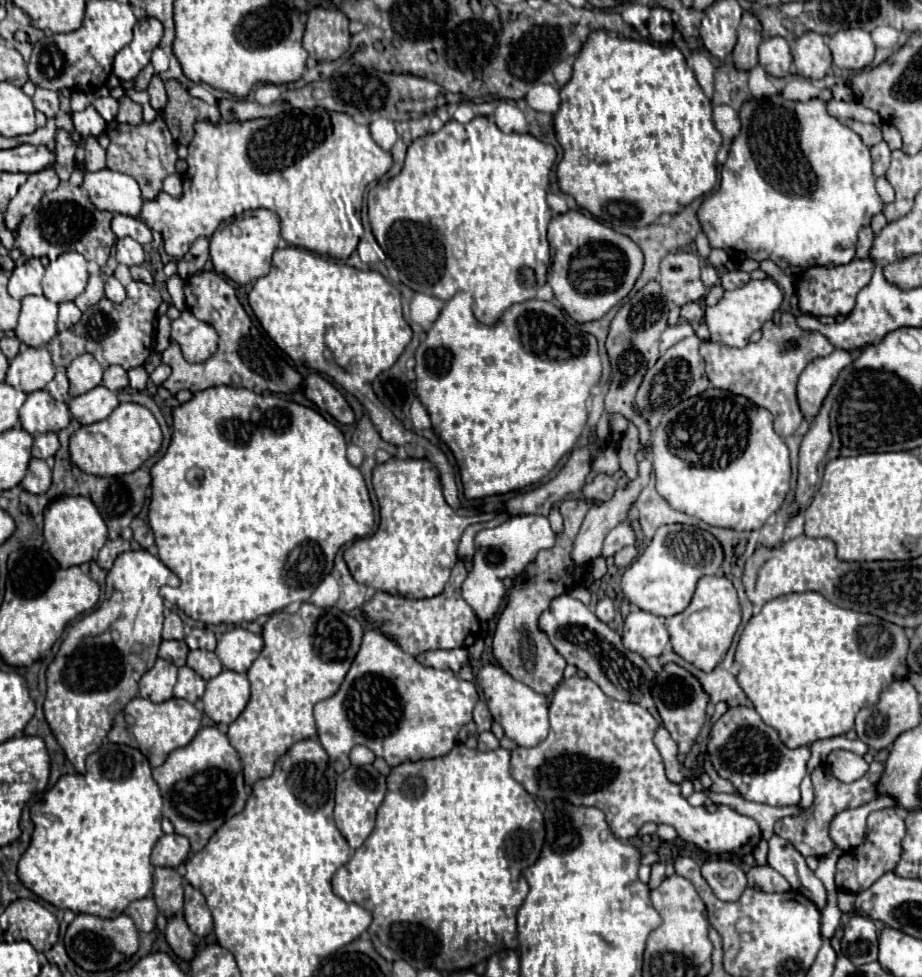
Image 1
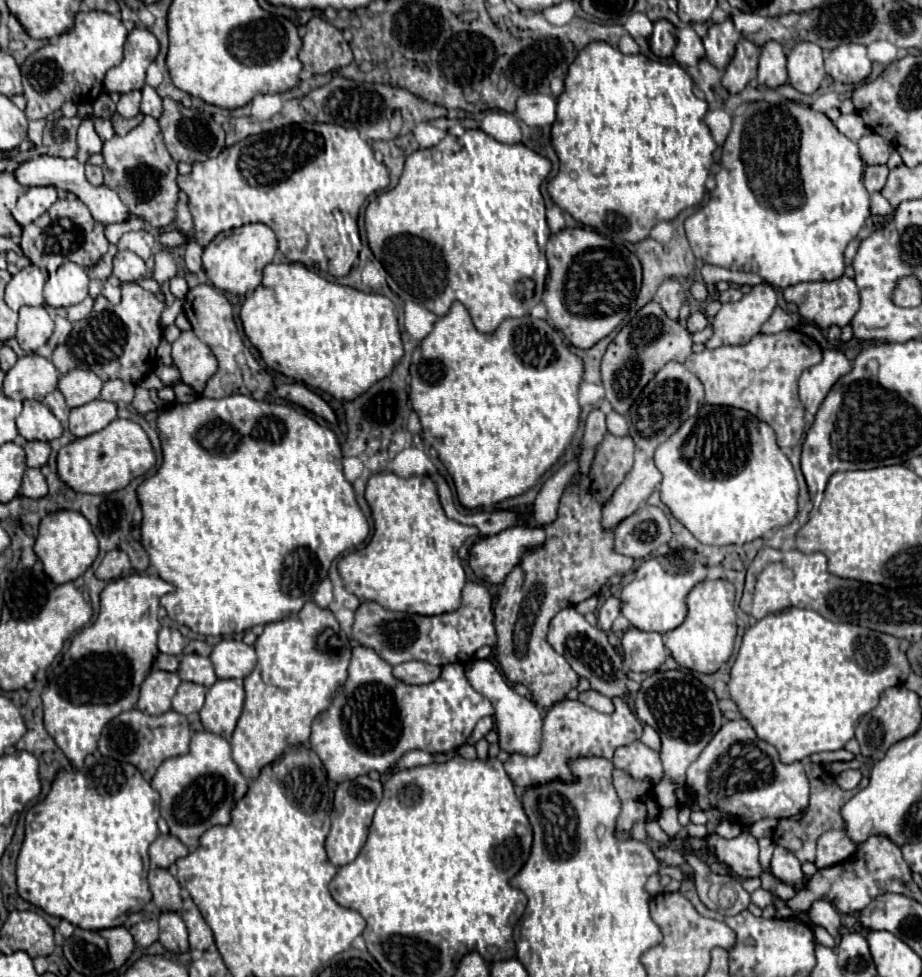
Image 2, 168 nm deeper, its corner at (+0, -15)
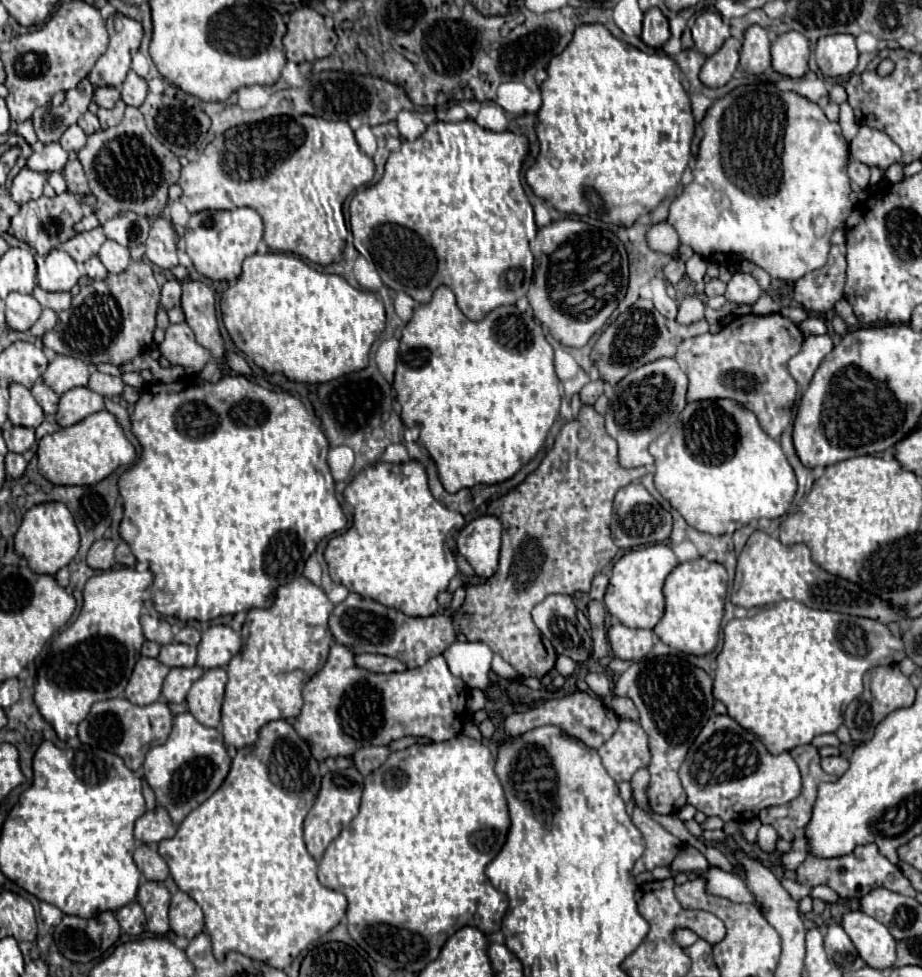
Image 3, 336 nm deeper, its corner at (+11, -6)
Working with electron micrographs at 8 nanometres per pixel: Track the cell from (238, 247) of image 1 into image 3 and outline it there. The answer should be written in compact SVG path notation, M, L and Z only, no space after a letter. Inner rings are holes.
M243 207L243 209L233 209L233 211L201 211L191 215L185 231L185 251L193 261L193 267L213 279L213 281L235 281L241 275L241 263L245 257L257 253L257 245L263 239L263 221L255 209Z

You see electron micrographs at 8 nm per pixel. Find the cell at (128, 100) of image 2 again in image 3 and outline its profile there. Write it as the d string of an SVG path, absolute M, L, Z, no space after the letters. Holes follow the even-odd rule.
M97 87L93 93L93 101L105 109L113 109L119 99L121 99L121 91L117 87Z

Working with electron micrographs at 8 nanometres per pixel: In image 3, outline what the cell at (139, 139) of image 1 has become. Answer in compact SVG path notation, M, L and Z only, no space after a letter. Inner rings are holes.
M137 107L125 109L125 119L109 129L87 137L87 145L79 151L89 189L97 197L97 219L109 221L117 213L133 211L149 219L157 219L167 205L167 189L179 179L179 159L157 141L145 127L145 119Z

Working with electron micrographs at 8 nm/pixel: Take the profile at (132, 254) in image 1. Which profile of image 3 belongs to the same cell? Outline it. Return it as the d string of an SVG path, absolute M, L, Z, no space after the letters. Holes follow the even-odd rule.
M105 241L99 249L99 259L101 263L107 267L109 273L121 273L125 271L125 267L131 263L131 257L129 257L129 249L127 247L121 247L119 243L115 241Z

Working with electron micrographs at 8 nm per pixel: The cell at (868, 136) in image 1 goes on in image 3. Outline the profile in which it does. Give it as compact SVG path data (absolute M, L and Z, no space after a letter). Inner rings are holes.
M861 125L859 133L853 137L851 145L851 159L861 161L869 167L877 165L885 171L893 163L901 163L901 149L881 131Z

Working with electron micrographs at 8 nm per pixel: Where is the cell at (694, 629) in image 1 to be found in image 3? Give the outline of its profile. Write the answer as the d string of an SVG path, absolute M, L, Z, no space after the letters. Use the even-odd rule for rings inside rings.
M703 557L685 561L675 567L663 587L665 615L655 625L655 635L669 647L687 655L707 655L719 643L719 629L723 619L723 599L727 595L727 571L719 563Z

